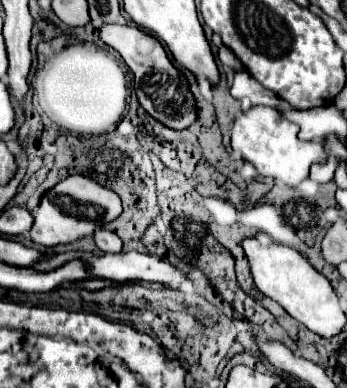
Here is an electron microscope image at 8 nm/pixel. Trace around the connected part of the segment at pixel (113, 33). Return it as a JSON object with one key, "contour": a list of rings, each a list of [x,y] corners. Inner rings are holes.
{"contour":[[[104,25],[100,29],[100,39],[112,49],[116,49],[126,61],[126,65],[130,67],[130,71],[134,73],[134,91],[136,91],[138,103],[150,117],[154,117],[156,121],[164,123],[174,131],[188,129],[198,119],[196,99],[190,91],[186,75],[174,67],[166,49],[160,45],[156,37],[132,25]]]}

